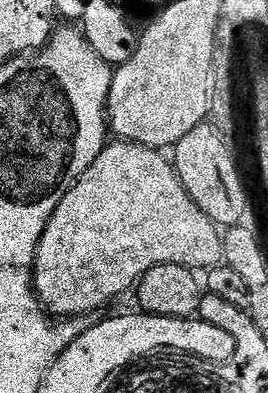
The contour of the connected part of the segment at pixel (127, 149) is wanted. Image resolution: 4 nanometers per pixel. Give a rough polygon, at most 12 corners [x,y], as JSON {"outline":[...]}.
{"outline":[[108,143],[41,234],[35,294],[98,313],[220,229],[172,161]]}

